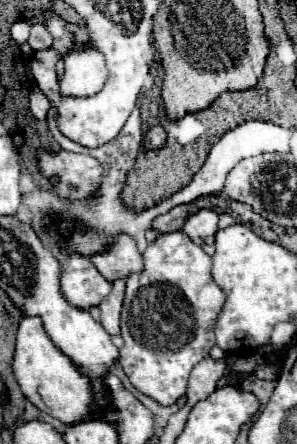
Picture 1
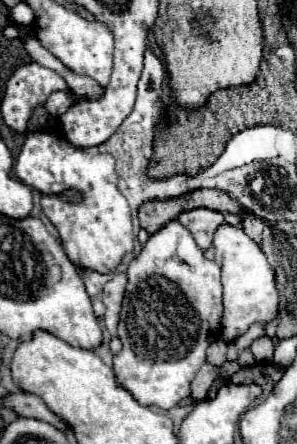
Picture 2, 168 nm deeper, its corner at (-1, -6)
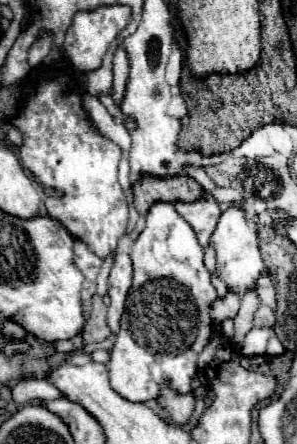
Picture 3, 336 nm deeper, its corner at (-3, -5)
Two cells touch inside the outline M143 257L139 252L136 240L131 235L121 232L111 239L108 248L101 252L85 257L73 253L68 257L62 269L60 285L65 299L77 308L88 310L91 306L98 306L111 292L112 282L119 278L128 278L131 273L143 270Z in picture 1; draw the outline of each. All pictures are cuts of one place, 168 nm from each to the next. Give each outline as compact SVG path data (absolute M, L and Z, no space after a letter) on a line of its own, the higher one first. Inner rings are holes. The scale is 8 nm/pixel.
M121 232L111 239L108 248L92 254L91 263L99 270L103 278L113 282L119 278L128 278L131 273L143 270L143 257L136 240Z
M73 253L62 269L60 285L65 299L72 306L88 310L106 298L112 282L103 278L90 257Z

